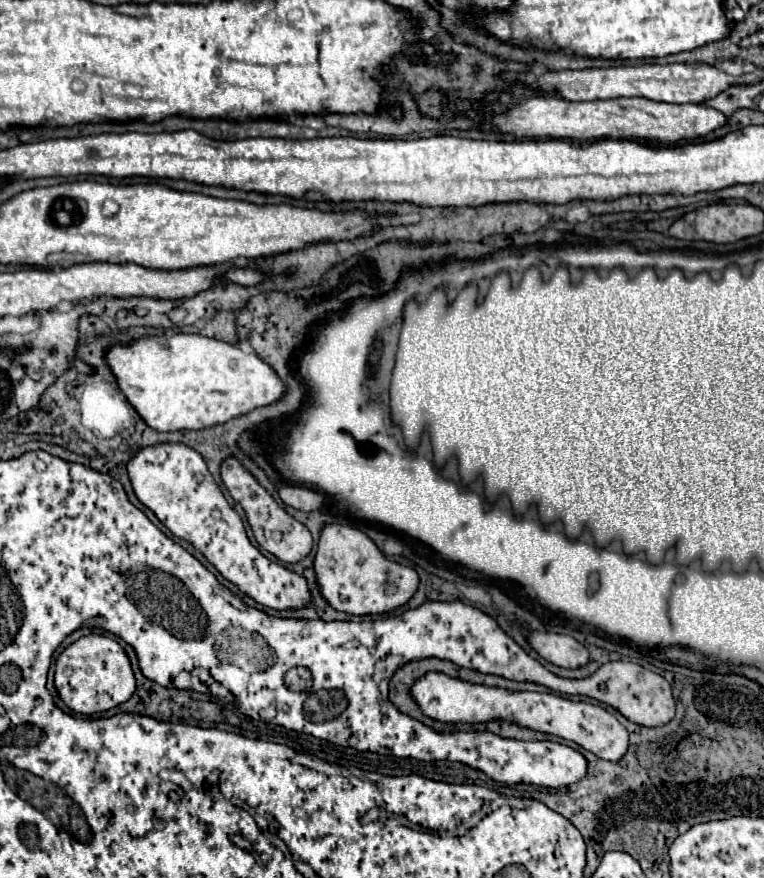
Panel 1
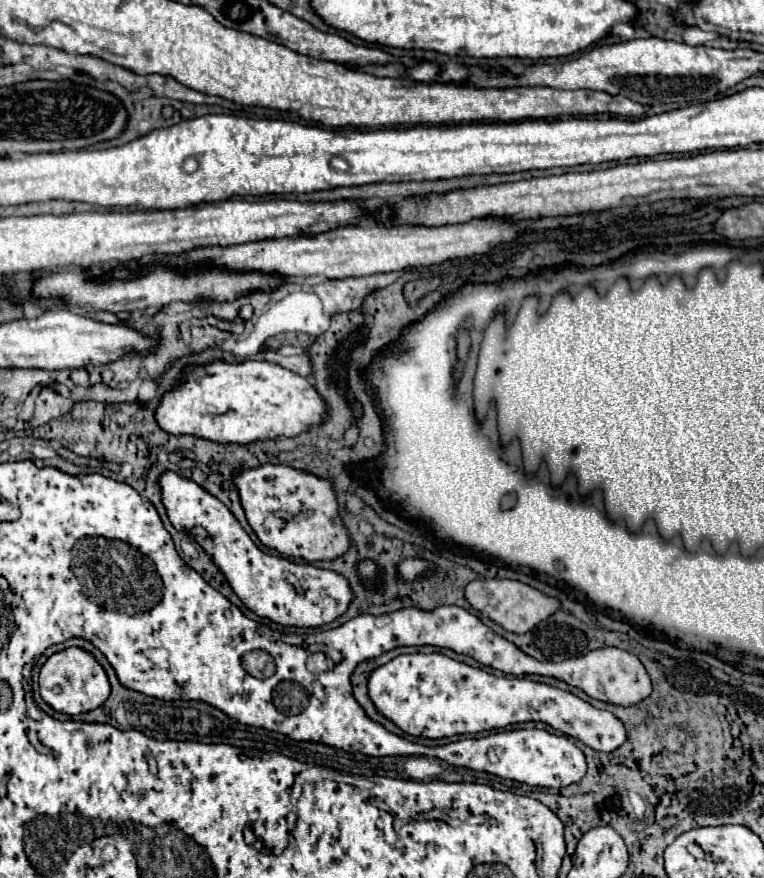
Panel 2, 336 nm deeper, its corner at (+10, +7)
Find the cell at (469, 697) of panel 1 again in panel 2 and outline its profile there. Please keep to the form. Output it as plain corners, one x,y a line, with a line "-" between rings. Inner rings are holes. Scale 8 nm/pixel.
442,653
398,655
370,673
368,695
386,719
414,737
442,739
482,733
510,723
542,721
602,753
612,753
628,739
628,731
618,717
592,707
570,691
528,679
496,677

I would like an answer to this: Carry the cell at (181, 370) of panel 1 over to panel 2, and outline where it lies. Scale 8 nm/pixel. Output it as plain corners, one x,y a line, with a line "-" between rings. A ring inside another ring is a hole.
216,361
206,367
190,367
186,369
186,383
166,393
156,411
158,425
168,433
174,435
186,433
214,443
230,443
230,445
246,445
278,437
298,437
302,433
308,433
312,427
320,425
326,417
328,405
306,377
300,377
298,373
292,373
280,365
266,361
246,361
236,365

